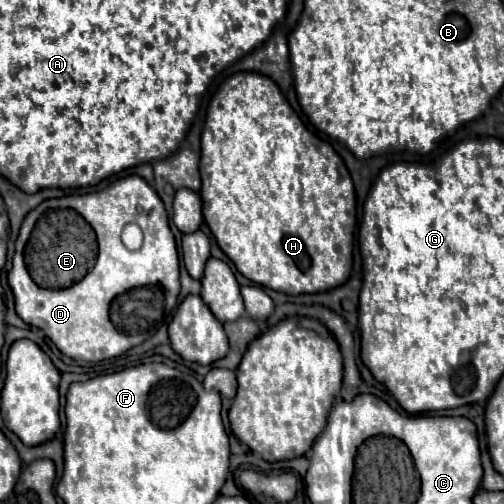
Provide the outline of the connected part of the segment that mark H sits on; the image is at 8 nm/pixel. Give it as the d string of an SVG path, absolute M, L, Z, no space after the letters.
M241 71L233 75L227 83L219 87L215 97L211 99L207 107L207 119L205 127L201 133L201 199L203 199L203 217L205 223L209 225L211 233L217 239L217 245L221 251L235 263L237 271L243 273L247 279L253 283L259 283L263 287L283 291L287 295L301 295L301 293L317 293L317 291L327 291L337 285L343 285L349 277L351 263L353 263L353 233L355 233L355 223L357 223L357 211L355 211L355 191L353 191L353 181L349 177L349 171L343 163L343 159L335 153L335 149L321 141L317 135L313 135L299 115L291 109L287 99L281 95L277 83L261 73L255 71Z

